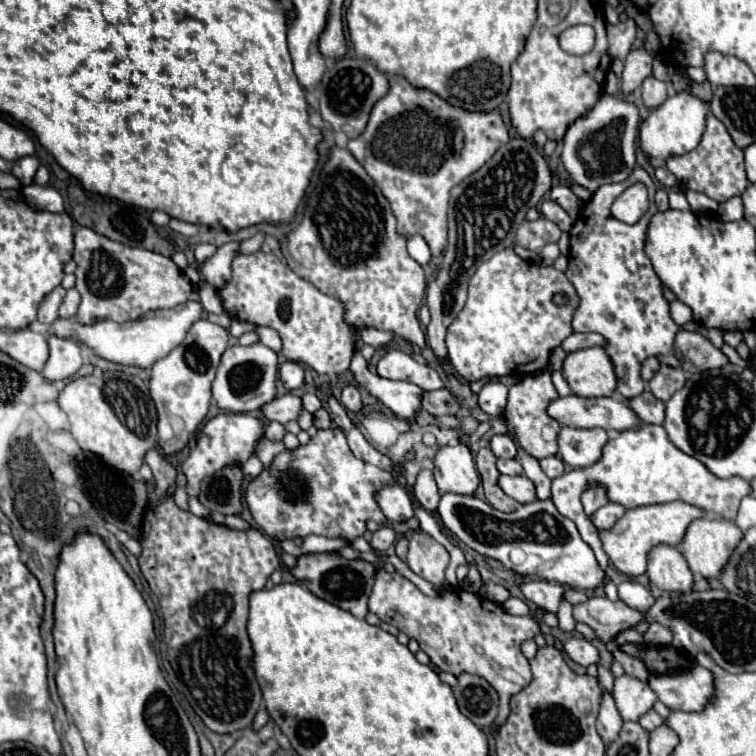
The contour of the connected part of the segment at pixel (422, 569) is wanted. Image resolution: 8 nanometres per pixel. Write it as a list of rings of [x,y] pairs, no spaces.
[[[418,530],[410,538],[406,562],[418,576],[440,588],[444,584],[444,570],[450,562],[450,554],[430,534]]]

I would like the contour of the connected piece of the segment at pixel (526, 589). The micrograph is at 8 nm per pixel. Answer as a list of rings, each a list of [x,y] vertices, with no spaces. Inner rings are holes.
[[[546,580],[526,582],[522,586],[522,592],[524,592],[526,600],[530,600],[532,604],[536,604],[538,608],[548,610],[548,612],[556,612],[556,604],[560,604],[564,598],[564,588],[560,584],[546,582]]]

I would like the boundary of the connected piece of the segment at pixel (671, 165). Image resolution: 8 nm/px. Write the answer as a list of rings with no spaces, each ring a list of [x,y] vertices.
[[[708,114],[708,118],[706,118],[704,134],[706,136],[702,138],[702,142],[698,144],[698,148],[692,154],[674,156],[672,160],[666,160],[666,168],[678,180],[688,178],[690,170],[692,170],[692,190],[704,192],[706,196],[710,196],[716,202],[724,202],[732,196],[740,196],[744,192],[744,188],[748,186],[748,176],[746,176],[746,168],[744,168],[744,152],[740,148],[736,148],[730,134],[726,132],[726,126],[720,120],[716,120],[712,114]]]

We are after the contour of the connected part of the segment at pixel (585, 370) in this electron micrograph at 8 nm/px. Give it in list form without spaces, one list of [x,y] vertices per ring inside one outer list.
[[[602,346],[568,354],[562,374],[570,384],[572,394],[582,398],[612,396],[616,390],[614,368]]]

